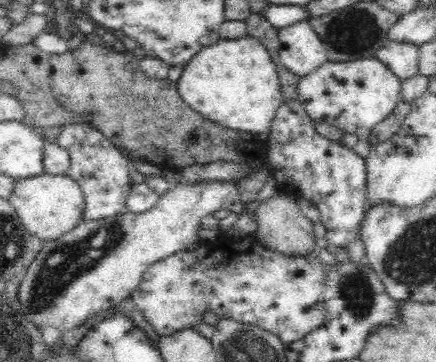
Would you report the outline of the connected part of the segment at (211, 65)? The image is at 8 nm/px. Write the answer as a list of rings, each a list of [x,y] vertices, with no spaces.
[[[250,36],[219,39],[215,45],[203,47],[202,51],[192,55],[188,62],[183,67],[176,85],[179,97],[193,108],[193,111],[234,130],[269,134],[271,120],[283,101],[281,101],[279,76],[277,76],[275,63],[271,61],[269,52],[257,39]]]

